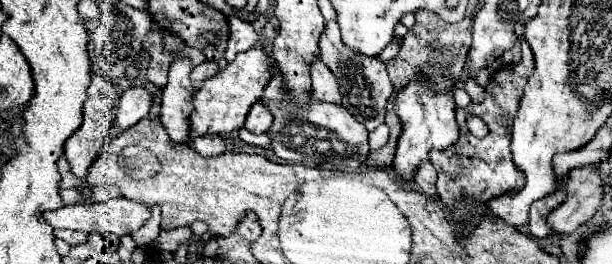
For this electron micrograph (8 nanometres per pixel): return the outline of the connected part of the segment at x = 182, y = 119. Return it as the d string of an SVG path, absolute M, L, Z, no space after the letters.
M177 59L169 69L169 83L163 89L161 99L161 125L165 127L169 139L179 145L187 145L187 131L191 131L189 117L193 109L191 97L191 63L187 59Z

